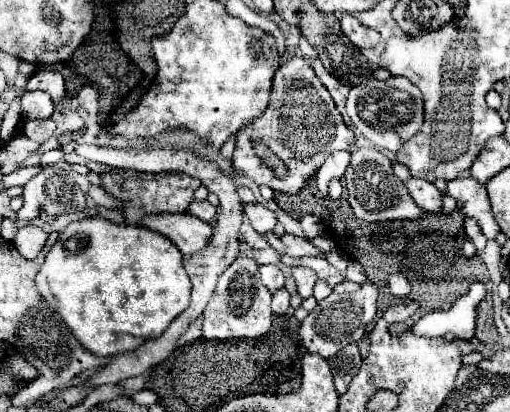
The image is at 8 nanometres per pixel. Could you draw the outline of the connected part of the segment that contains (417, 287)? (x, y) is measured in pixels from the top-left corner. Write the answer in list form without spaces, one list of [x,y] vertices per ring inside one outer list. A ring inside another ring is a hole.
[[[310,179],[310,185],[304,185],[304,189],[298,195],[276,193],[276,203],[284,211],[292,211],[290,215],[294,219],[304,217],[306,213],[324,217],[324,211],[330,209],[334,215],[334,221],[330,225],[332,227],[330,235],[338,243],[340,251],[360,261],[368,279],[376,283],[380,291],[388,291],[388,277],[392,273],[396,271],[402,273],[412,285],[412,291],[408,297],[420,303],[418,315],[450,309],[460,295],[468,293],[468,285],[472,281],[486,281],[486,283],[490,281],[488,269],[480,261],[480,257],[474,257],[474,259],[464,257],[462,243],[466,235],[464,235],[464,215],[460,211],[454,211],[450,215],[430,213],[420,221],[388,221],[388,223],[372,225],[368,221],[360,221],[352,213],[346,195],[342,195],[338,201],[332,201],[332,199],[320,201],[314,179]]]

